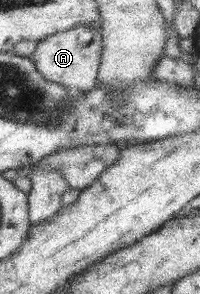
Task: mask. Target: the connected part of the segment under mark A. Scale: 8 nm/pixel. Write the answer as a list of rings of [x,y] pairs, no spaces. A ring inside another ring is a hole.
[[[79,26],[66,32],[56,32],[37,44],[31,55],[44,79],[65,85],[72,93],[96,89],[103,58],[103,32],[90,26]]]

